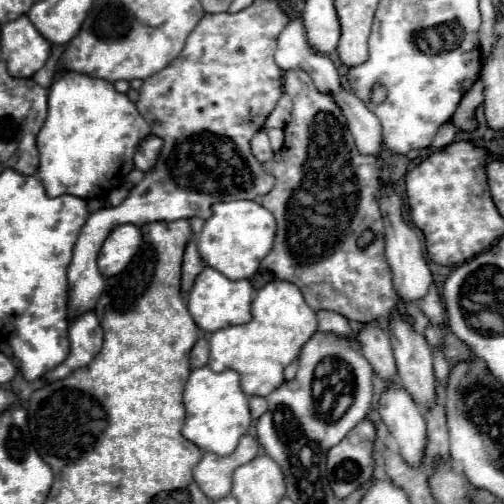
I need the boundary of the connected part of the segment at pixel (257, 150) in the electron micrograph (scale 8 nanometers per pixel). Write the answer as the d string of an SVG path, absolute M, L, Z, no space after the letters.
M263 130L259 134L255 134L255 138L251 140L251 150L259 158L259 162L267 162L267 160L273 158L273 150L271 150L269 138L267 138L267 134Z

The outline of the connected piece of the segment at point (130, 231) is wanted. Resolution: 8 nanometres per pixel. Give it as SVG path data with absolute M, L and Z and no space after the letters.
M135 224L117 226L99 252L99 270L105 278L111 278L127 268L131 258L141 246L141 232Z

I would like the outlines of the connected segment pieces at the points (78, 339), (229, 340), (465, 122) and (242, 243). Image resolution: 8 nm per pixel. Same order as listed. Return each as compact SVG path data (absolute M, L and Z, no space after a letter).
M87 310L77 314L69 322L69 340L71 340L71 354L69 358L59 364L55 370L47 372L45 378L65 378L71 374L71 370L79 366L87 366L91 358L101 350L103 346L103 326L95 314L95 310Z
M273 280L257 292L251 314L253 320L249 324L221 328L211 334L209 368L213 372L231 368L239 372L241 388L247 396L267 396L285 382L285 366L289 366L299 356L305 342L317 332L317 316L305 304L299 288L283 280Z
M477 80L475 86L471 86L471 90L463 96L457 112L453 114L453 118L451 118L453 126L463 132L473 132L479 126L475 112L481 104L483 104L483 84L481 84L481 80Z
M253 200L217 202L213 206L213 216L205 222L197 238L197 250L205 264L219 270L223 276L231 280L251 278L259 270L261 260L269 254L275 230L277 224L273 214Z

